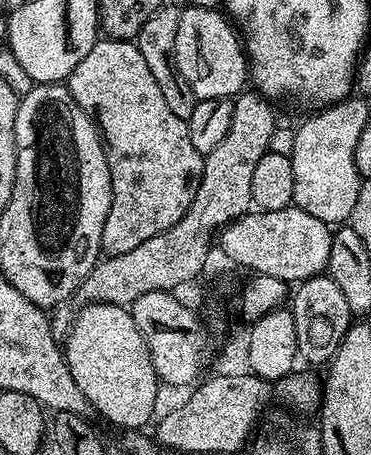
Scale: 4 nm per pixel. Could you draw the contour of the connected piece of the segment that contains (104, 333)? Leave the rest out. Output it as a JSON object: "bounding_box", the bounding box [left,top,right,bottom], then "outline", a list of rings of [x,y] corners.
{"bounding_box":[62,301,158,431],"outline":[[[101,301],[83,306],[79,312],[73,316],[68,336],[62,342],[74,383],[90,399],[93,410],[110,424],[121,425],[124,431],[143,430],[144,424],[153,420],[158,382],[154,363],[150,363],[150,351],[131,312],[123,305],[107,305]]]}

